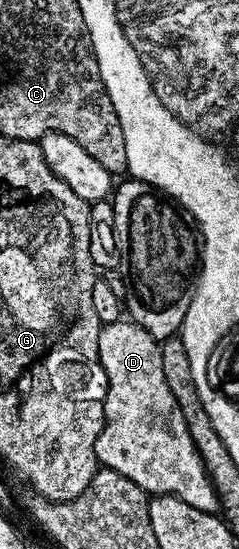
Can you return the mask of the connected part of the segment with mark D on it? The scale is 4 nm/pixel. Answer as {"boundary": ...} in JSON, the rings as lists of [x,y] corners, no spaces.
{"boundary":[[[122,317],[101,326],[98,353],[100,364],[108,378],[108,392],[104,398],[104,428],[96,442],[97,460],[107,470],[122,473],[122,477],[130,477],[130,481],[145,488],[149,496],[173,495],[186,501],[186,505],[194,505],[194,509],[219,512],[220,499],[210,481],[208,470],[204,468],[194,437],[186,427],[186,417],[182,415],[174,393],[170,393],[170,385],[166,385],[166,373],[160,368],[162,353],[157,336],[147,331],[139,322],[131,323],[128,317]]]}

